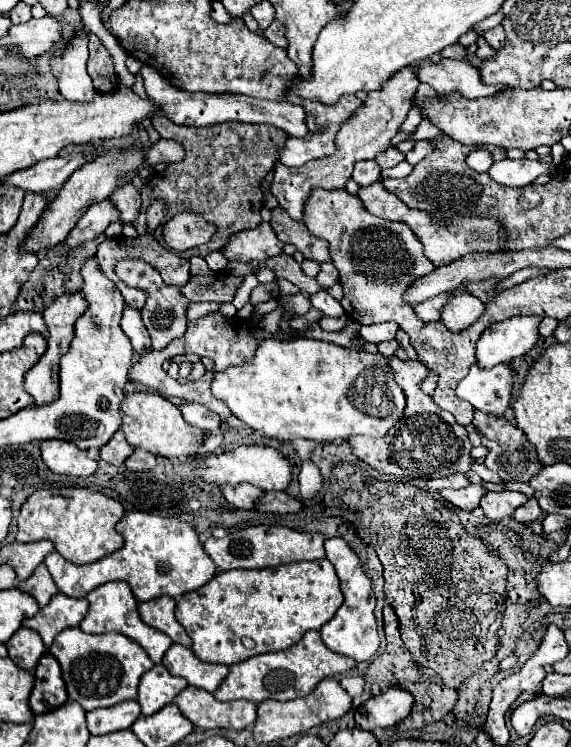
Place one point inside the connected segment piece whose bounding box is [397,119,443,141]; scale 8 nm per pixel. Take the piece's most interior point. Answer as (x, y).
(425, 130)

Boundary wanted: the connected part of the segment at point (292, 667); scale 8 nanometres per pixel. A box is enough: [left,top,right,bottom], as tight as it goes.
[213,631,355,703]

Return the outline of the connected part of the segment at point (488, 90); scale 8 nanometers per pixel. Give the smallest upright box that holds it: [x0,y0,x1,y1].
[417,59,509,99]

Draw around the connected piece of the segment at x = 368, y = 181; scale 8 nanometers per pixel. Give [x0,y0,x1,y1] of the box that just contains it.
[353,161,381,187]

